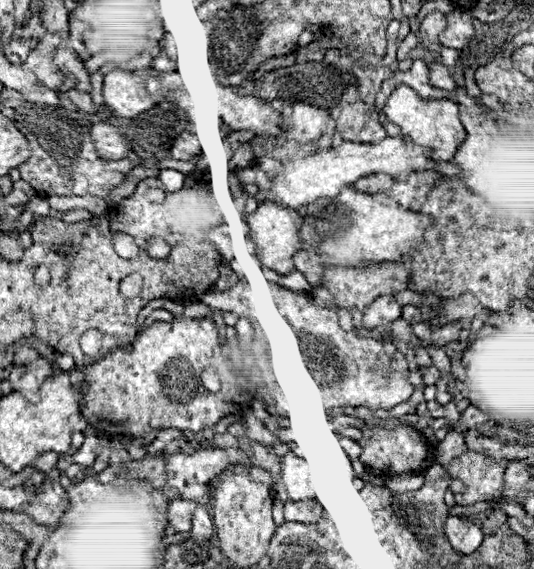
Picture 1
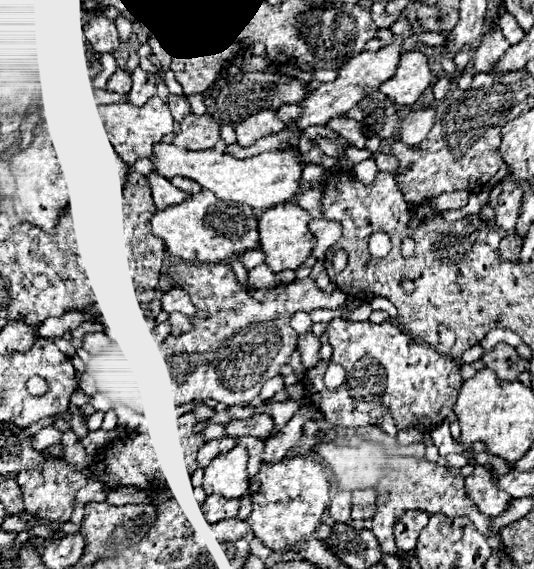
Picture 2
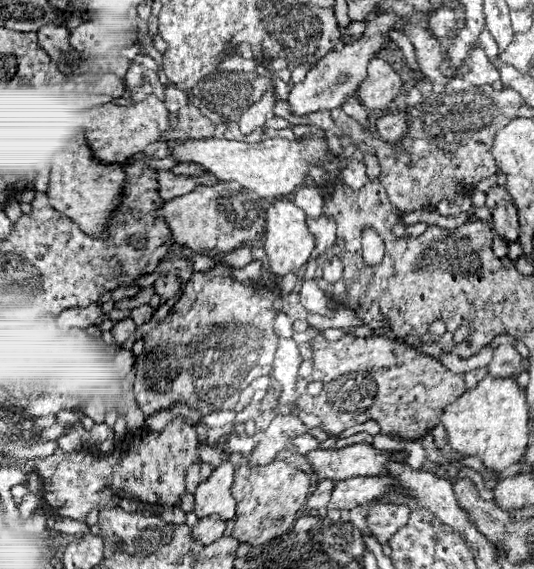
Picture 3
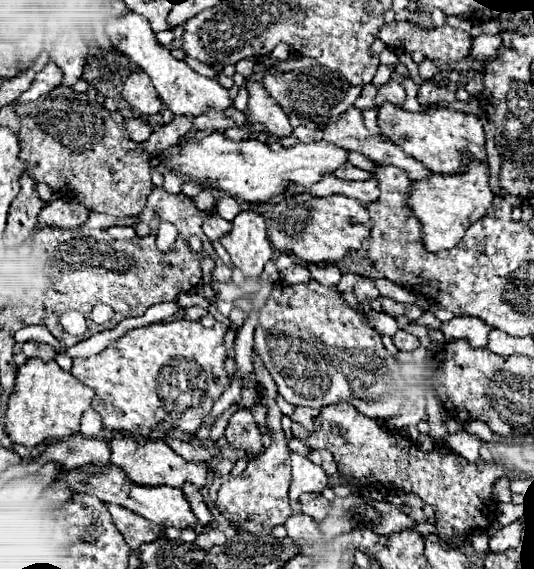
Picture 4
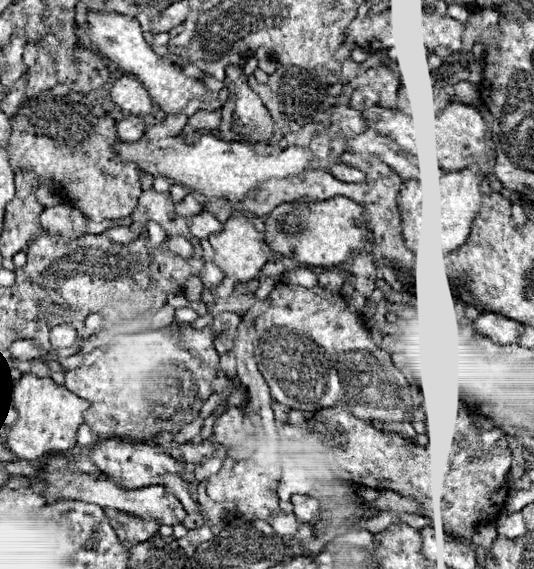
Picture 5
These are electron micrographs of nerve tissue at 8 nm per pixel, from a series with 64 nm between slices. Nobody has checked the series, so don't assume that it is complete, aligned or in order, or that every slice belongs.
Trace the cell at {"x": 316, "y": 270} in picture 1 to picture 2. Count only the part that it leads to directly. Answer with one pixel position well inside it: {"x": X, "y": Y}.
{"x": 252, "y": 258}

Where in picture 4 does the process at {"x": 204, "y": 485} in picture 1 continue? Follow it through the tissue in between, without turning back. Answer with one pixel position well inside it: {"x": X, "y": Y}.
{"x": 155, "y": 464}

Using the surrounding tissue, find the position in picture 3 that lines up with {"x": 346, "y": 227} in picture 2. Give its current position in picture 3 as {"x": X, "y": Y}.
{"x": 339, "y": 230}

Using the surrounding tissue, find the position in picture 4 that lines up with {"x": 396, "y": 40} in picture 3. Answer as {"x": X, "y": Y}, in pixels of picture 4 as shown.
{"x": 126, "y": 47}

